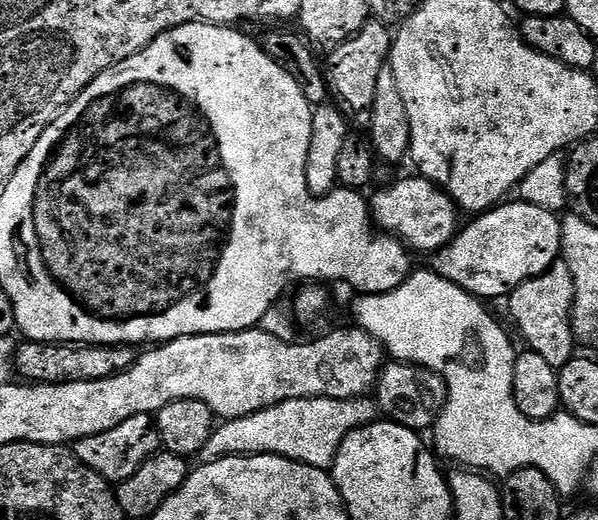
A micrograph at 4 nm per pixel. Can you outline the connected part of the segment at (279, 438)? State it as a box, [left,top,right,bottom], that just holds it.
[203,396,379,470]

